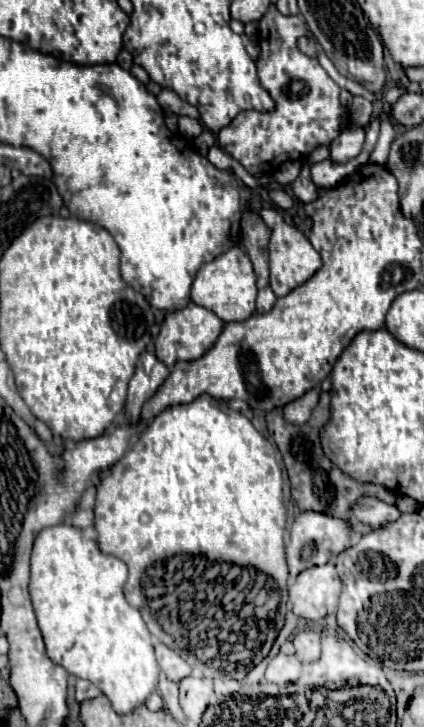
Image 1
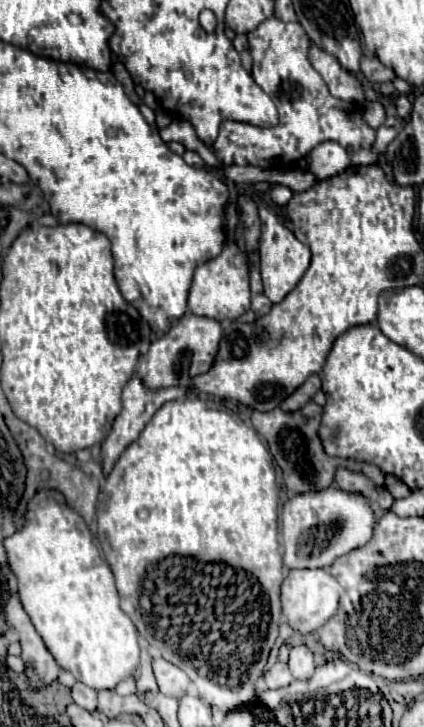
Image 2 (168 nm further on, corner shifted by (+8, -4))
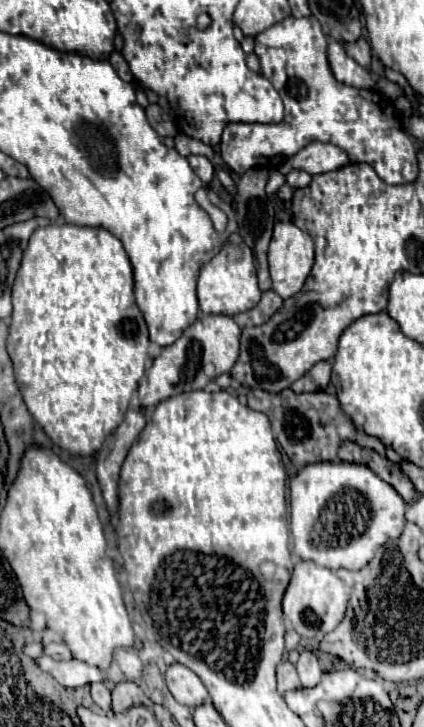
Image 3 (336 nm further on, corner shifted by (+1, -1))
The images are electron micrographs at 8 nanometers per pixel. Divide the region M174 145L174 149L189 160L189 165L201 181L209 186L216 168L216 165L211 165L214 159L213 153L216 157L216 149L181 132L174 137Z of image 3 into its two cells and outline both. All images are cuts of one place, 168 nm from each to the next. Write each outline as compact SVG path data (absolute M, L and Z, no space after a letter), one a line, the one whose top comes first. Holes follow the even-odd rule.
M178 132L174 137L174 145L174 149L185 158L191 155L201 155L213 160L213 153L215 153L216 157L216 149L211 148L209 145L205 145L202 141L184 135L184 133L181 132Z
M191 155L186 158L189 160L189 165L191 165L196 175L209 186L216 168L216 165L211 165L213 163L212 159L201 155Z

